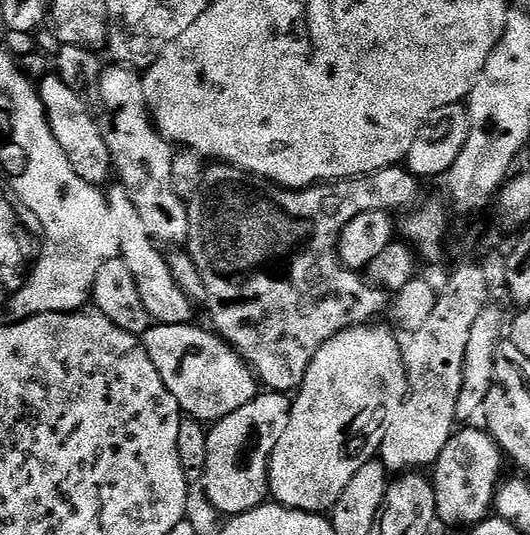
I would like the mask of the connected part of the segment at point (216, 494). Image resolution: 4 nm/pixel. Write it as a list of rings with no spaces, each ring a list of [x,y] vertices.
[[[264,391],[250,403],[246,403],[246,407],[238,407],[238,411],[234,411],[234,415],[226,415],[207,430],[208,450],[206,451],[202,488],[204,487],[204,493],[208,496],[209,503],[218,512],[224,513],[223,515],[228,517],[236,517],[269,500],[268,468],[270,459],[274,455],[274,447],[278,447],[278,439],[282,439],[282,435],[286,431],[286,423],[290,423],[291,410],[292,401],[285,394]]]

